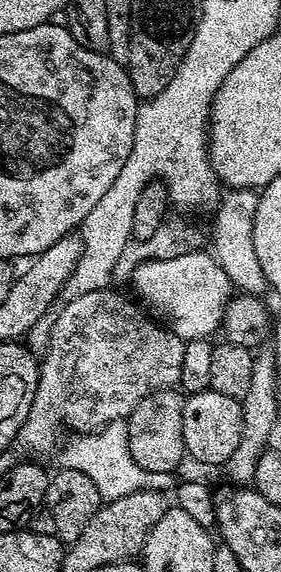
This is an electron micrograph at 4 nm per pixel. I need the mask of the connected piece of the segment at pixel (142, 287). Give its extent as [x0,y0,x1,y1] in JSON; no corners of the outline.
[133,249,232,340]

